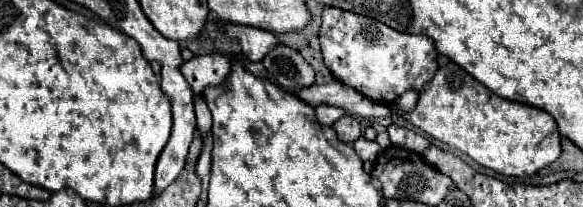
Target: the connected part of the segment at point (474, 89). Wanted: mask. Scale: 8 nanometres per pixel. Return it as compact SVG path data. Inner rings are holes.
M453 62L435 74L419 92L415 108L401 116L431 138L503 176L531 176L561 154L561 136L551 114L493 94Z

